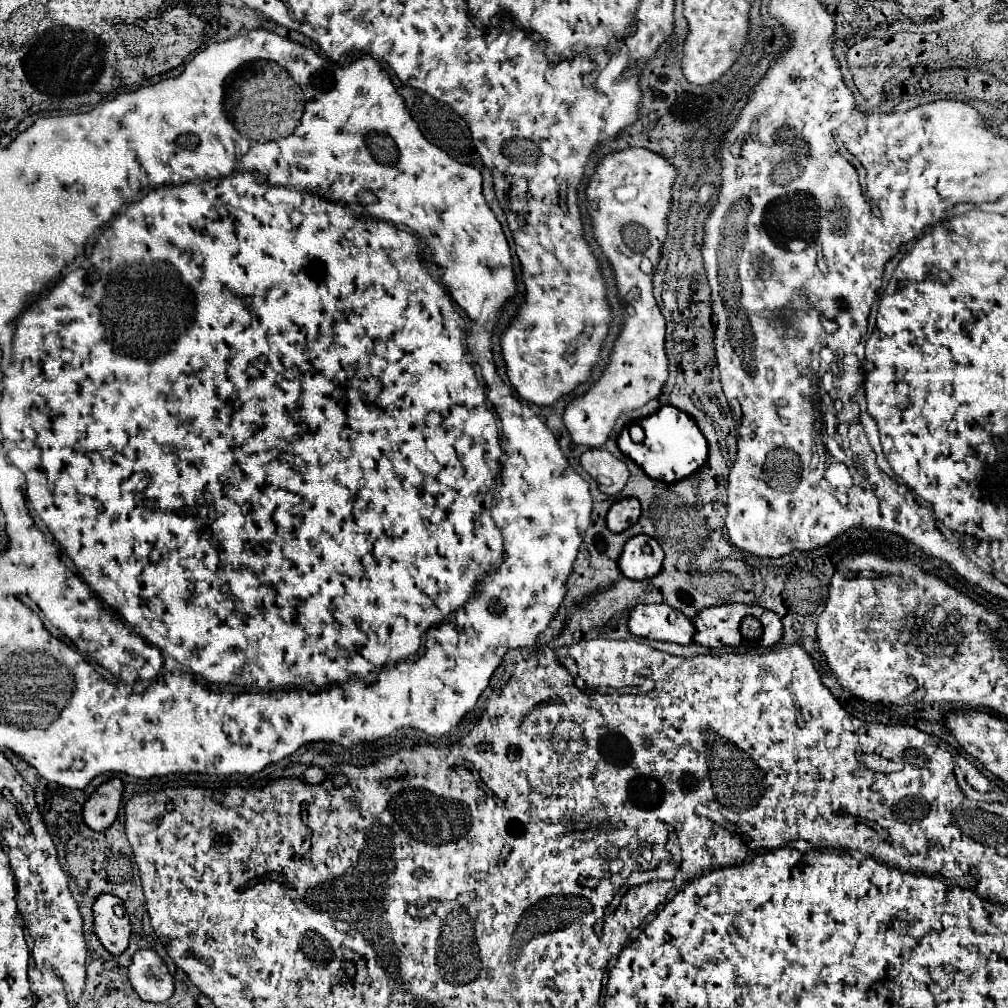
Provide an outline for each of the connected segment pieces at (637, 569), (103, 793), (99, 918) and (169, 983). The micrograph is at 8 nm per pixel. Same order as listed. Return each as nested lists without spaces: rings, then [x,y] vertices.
[[[636,535],[632,537],[620,555],[618,567],[624,577],[634,581],[652,579],[662,571],[664,551],[658,541],[650,535]]]
[[[112,777],[110,781],[102,783],[84,803],[84,811],[82,811],[84,823],[92,831],[104,831],[116,821],[122,803],[122,791],[124,791],[124,783],[118,777]]]
[[[100,895],[94,903],[94,933],[112,955],[122,955],[130,943],[130,919],[122,901]]]
[[[154,949],[138,951],[128,967],[132,987],[144,1001],[168,1001],[174,993],[174,977]]]

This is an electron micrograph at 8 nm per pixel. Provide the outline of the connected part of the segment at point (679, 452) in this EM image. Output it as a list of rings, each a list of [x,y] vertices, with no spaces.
[[[662,405],[654,415],[644,417],[640,425],[646,433],[646,439],[642,443],[634,443],[628,435],[628,429],[624,427],[624,431],[618,437],[618,447],[626,457],[636,461],[648,477],[664,481],[664,483],[676,483],[684,477],[690,477],[698,469],[702,469],[702,465],[706,463],[708,441],[704,439],[696,421],[688,413],[672,405]]]

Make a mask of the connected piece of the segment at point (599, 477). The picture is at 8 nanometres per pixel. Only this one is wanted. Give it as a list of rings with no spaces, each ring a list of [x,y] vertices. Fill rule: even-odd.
[[[588,449],[580,457],[580,465],[592,479],[596,479],[600,491],[608,495],[620,493],[630,477],[626,463],[616,459],[606,449]]]

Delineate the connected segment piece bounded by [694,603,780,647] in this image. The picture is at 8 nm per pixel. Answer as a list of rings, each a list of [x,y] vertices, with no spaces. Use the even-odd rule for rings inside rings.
[[[732,603],[732,605],[718,605],[712,609],[704,609],[694,617],[696,635],[694,641],[704,647],[738,647],[744,643],[744,637],[740,633],[740,623],[746,615],[754,615],[762,621],[780,621],[778,617],[772,619],[772,613],[758,605],[744,605],[744,603]]]

